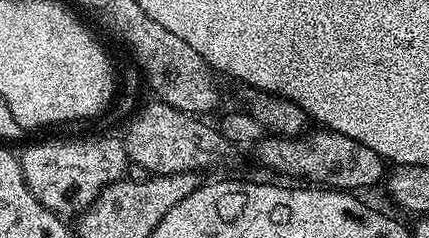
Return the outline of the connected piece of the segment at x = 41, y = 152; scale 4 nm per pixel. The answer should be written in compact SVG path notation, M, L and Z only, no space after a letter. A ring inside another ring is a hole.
M120 138L53 139L27 148L20 152L19 158L27 185L35 197L62 217L80 216L108 187L122 182L126 178L125 170L131 167L129 152Z

